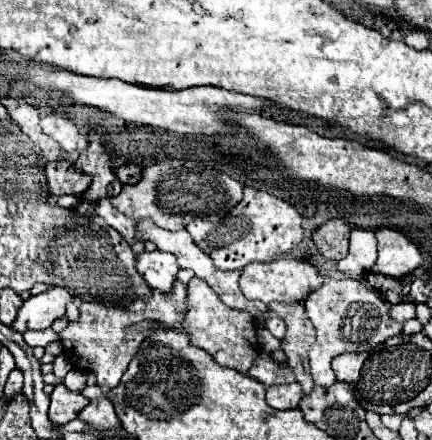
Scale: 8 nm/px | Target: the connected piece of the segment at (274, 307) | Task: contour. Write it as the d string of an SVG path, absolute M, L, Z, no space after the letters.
M269 303L267 311L277 315L287 325L287 335L281 341L281 349L287 355L287 365L293 369L297 383L303 387L303 395L309 395L315 387L309 375L309 361L307 353L309 347L315 343L315 327L305 315L303 305L283 305L283 303Z

